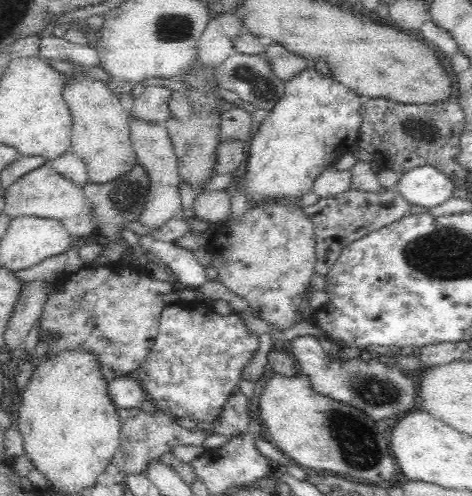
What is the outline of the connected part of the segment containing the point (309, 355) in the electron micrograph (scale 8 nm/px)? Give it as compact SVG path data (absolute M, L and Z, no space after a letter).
M303 335L297 336L285 346L296 360L299 366L299 373L307 376L313 389L323 395L327 395L335 400L351 404L361 411L367 413L373 420L386 418L395 420L401 415L415 408L415 381L407 372L397 368L387 368L380 364L374 356L369 364L364 364L361 358L351 360L348 363L329 360L321 344L319 336Z

